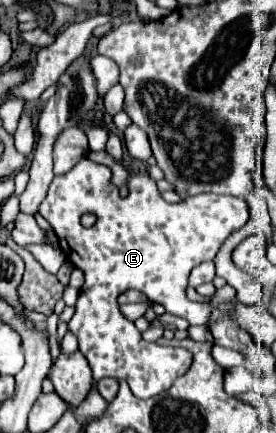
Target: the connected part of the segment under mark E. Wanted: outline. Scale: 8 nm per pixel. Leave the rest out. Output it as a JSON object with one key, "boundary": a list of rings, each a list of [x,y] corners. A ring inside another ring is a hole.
{"boundary":[[[82,158],[70,172],[56,176],[52,180],[50,190],[44,202],[40,204],[38,212],[50,222],[52,230],[56,232],[60,240],[60,250],[64,252],[66,260],[70,260],[76,268],[84,272],[86,282],[80,290],[80,296],[76,302],[76,314],[68,322],[68,328],[78,338],[78,348],[86,356],[92,368],[94,380],[100,380],[104,376],[124,378],[132,394],[136,398],[146,400],[168,390],[168,386],[172,386],[172,382],[180,378],[180,374],[188,372],[188,366],[192,366],[192,354],[184,348],[158,346],[152,342],[144,342],[134,322],[126,320],[120,314],[120,308],[116,302],[118,294],[122,294],[128,288],[134,288],[146,294],[150,300],[164,304],[168,312],[188,320],[188,324],[192,326],[208,324],[210,312],[212,312],[210,306],[202,302],[192,302],[186,296],[190,270],[198,266],[200,262],[214,260],[214,256],[218,254],[226,238],[248,222],[250,210],[248,210],[246,198],[234,198],[226,194],[198,194],[198,196],[184,198],[178,204],[168,204],[162,200],[156,188],[156,182],[150,176],[142,176],[142,174],[132,176],[128,180],[128,194],[120,196],[118,188],[110,182],[110,178],[112,178],[112,170],[108,166],[96,164],[90,158]],[[84,214],[94,214],[96,224],[90,228],[84,228],[80,222]]]}

